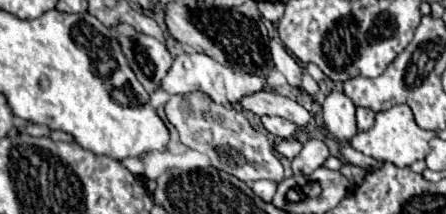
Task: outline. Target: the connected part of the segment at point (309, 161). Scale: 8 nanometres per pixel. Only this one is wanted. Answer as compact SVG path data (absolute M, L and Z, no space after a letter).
M307 140L303 144L303 150L291 160L293 174L313 174L319 166L323 166L327 156L329 150L321 140Z

